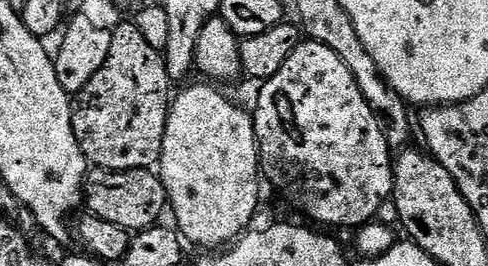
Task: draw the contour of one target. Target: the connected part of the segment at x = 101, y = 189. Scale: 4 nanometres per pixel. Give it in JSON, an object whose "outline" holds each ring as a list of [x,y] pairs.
{"outline":[[[94,167],[87,172],[84,182],[84,205],[93,216],[116,223],[116,227],[141,231],[159,224],[158,216],[167,212],[168,198],[161,176],[150,169],[112,171]]]}

